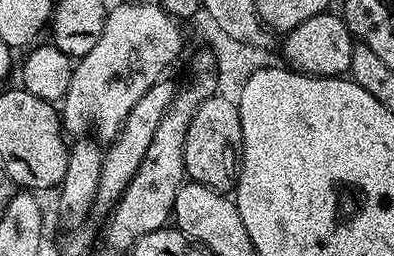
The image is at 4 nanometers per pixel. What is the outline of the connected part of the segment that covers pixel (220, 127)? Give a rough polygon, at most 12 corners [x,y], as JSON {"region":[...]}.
{"region":[[238,104],[197,107],[185,135],[186,176],[234,190],[243,136]]}

